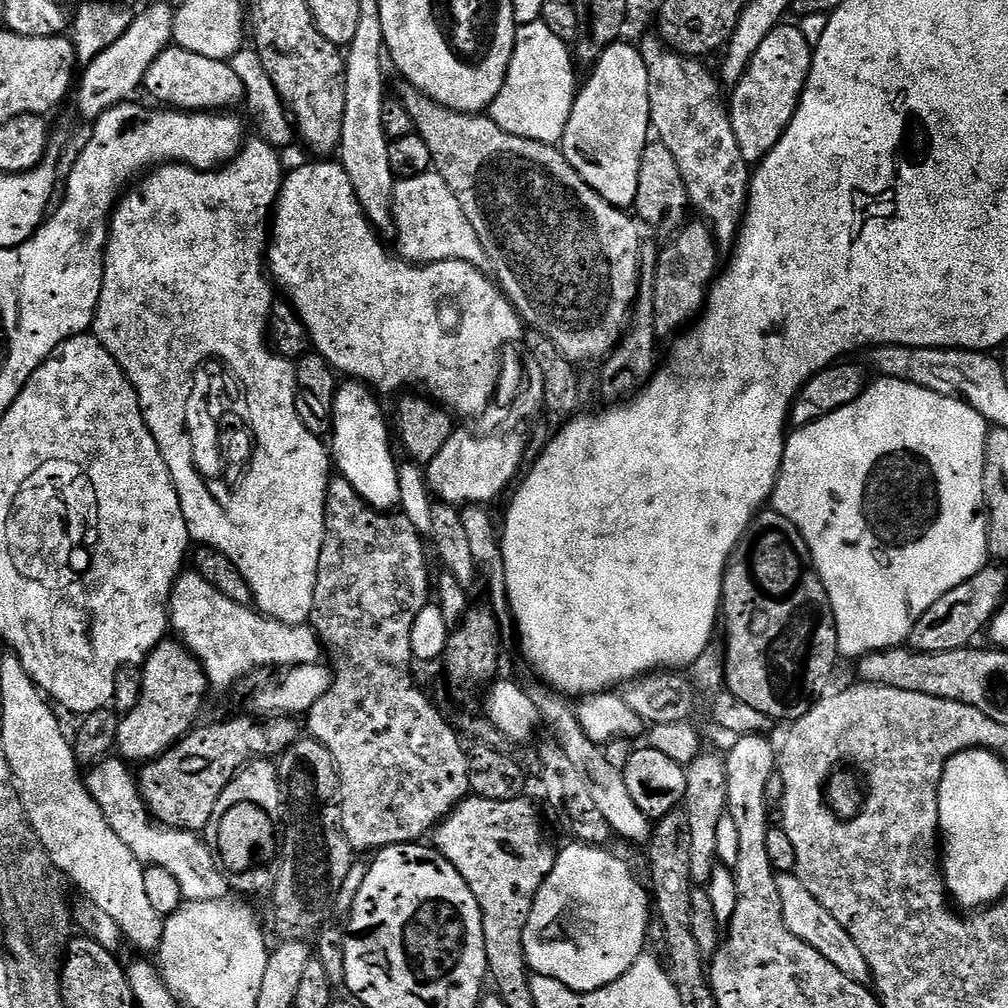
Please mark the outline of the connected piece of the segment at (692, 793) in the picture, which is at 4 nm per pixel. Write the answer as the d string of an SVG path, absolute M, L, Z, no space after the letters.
M704 750L695 762L687 765L686 771L688 777L682 807L686 818L690 818L690 874L693 885L704 886L717 863L718 821L725 816L728 806L728 766L723 755L715 756Z

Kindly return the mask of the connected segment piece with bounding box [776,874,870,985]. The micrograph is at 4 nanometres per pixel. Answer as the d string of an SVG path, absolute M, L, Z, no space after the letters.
M794 874L777 875L776 885L778 886L778 898L782 902L782 918L790 934L814 946L814 950L818 950L822 958L834 962L834 966L838 966L842 974L854 978L860 984L867 985L870 973L866 958L862 958L862 950L854 946L854 938L850 938L850 934L846 934L846 930L838 926L838 918L834 918L834 914L830 914L830 910L826 910L826 906L822 906L822 902L818 902L818 898L814 898L814 894L810 894L810 890L806 890L806 886L802 886L802 882Z

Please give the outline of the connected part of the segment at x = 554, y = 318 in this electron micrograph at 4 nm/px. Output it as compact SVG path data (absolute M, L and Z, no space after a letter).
M401 79L399 83L400 85L394 92L395 99L400 100L402 106L406 106L406 110L409 111L410 118L416 127L415 135L423 138L426 146L430 146L432 168L446 182L446 186L450 186L450 190L454 190L454 198L458 198L466 218L470 218L470 226L474 226L474 234L478 234L478 242L482 242L482 250L486 250L488 264L494 273L500 291L508 297L521 321L529 329L546 334L546 338L550 338L550 342L554 342L554 346L558 346L560 353L572 364L592 366L596 364L595 360L597 362L603 361L616 349L621 336L628 331L636 307L636 297L640 295L641 225L625 209L614 207L610 202L606 202L606 198L602 198L602 194L593 190L580 177L578 170L574 170L574 166L570 166L570 162L564 157L563 151L557 145L534 142L530 138L510 134L506 130L502 130L502 126L498 126L492 121L491 115L455 112L434 102L434 98L430 98L422 90L418 90L409 80Z

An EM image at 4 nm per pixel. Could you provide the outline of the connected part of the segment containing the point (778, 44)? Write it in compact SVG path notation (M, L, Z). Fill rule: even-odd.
M782 22L770 34L766 34L766 39L762 41L762 46L758 46L758 54L747 68L746 74L739 83L733 87L733 96L730 96L729 116L734 129L734 136L738 139L739 149L742 156L750 166L760 163L768 156L770 150L781 140L782 134L788 128L793 118L793 114L800 104L800 96L808 83L809 70L812 68L813 45L808 43L804 37L803 27L796 28L789 22Z

